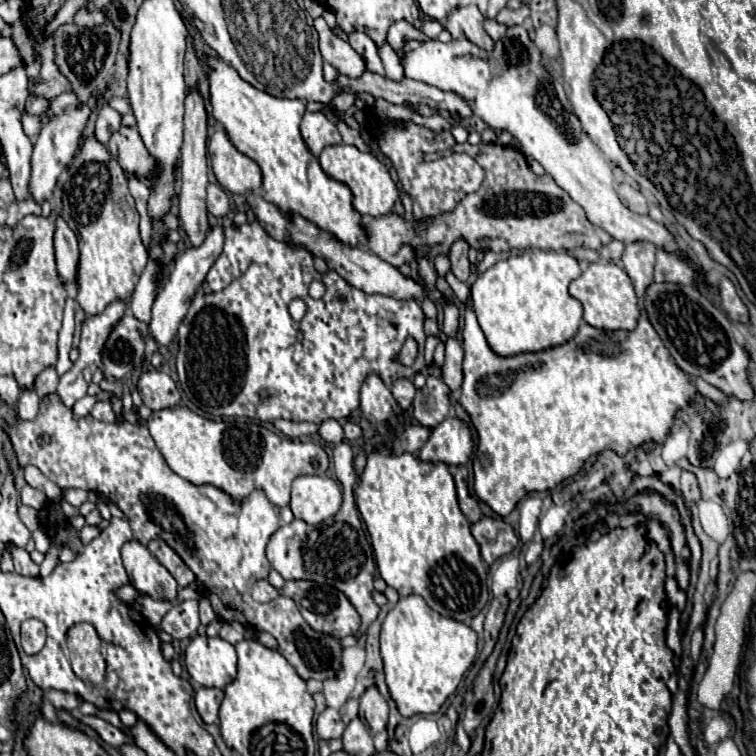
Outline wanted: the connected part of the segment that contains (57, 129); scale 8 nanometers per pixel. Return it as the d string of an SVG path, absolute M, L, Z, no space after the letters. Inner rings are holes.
M92 103L74 107L74 109L66 109L64 113L52 117L52 121L48 121L48 125L42 127L40 137L34 145L34 153L32 153L32 177L30 177L30 185L28 185L30 195L36 203L42 205L44 201L52 199L56 183L58 183L58 175L62 175L62 171L66 169L66 163L72 161L72 157L78 149L78 141L86 127L90 111L92 111Z

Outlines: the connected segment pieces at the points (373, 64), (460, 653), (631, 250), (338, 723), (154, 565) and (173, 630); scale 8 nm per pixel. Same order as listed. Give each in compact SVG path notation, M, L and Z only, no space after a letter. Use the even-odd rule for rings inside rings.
M362 31L350 33L348 43L364 57L368 71L374 71L374 73L384 75L384 65L382 65L380 57L378 57L378 47L376 47L376 43L366 33L362 33Z
M402 597L386 615L380 635L386 685L400 715L438 713L444 701L456 691L464 673L476 657L476 633L468 625L448 621L428 609L422 597Z
M634 241L624 247L622 253L622 263L626 267L626 273L634 281L640 305L644 297L644 289L652 283L652 271L654 271L654 255L656 255L656 245L648 241Z
M326 707L318 719L316 719L316 733L320 739L340 739L342 733L344 733L344 723L340 719L340 713L336 709L330 709Z
M128 541L122 549L122 561L134 589L152 599L176 599L178 585L174 577L148 553L144 545L138 541Z
M188 599L188 601L182 601L180 605L174 605L164 615L162 623L158 627L154 627L154 629L156 631L166 631L172 639L188 639L188 637L196 635L198 627L200 627L198 601Z

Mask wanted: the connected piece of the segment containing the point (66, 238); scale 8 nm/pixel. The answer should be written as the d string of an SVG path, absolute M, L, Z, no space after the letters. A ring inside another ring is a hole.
M58 215L56 217L56 231L54 231L54 249L56 249L56 263L58 273L72 281L76 279L76 261L78 261L78 241L66 221Z

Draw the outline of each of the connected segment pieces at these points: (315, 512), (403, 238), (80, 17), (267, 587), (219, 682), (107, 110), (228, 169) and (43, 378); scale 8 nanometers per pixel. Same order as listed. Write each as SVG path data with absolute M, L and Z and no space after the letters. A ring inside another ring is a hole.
M302 475L292 483L290 509L296 519L310 525L334 517L342 505L342 489L338 481L320 475Z
M500 143L466 145L466 153L480 163L486 177L482 187L468 195L452 213L436 217L430 223L408 223L400 215L384 215L364 223L366 247L382 261L400 267L414 259L414 247L430 247L436 255L448 255L456 239L466 239L474 249L508 251L508 249L550 249L564 251L576 247L600 249L612 237L586 219L584 209L556 185L550 175L534 175L518 149Z
M80 9L80 11L76 13L74 21L76 21L78 25L82 25L82 27L94 27L94 25L104 23L104 15L102 15L102 13L88 13L88 11Z
M260 581L252 589L252 597L260 603L268 603L272 599L272 585L268 581Z
M198 635L186 647L186 669L196 683L224 689L236 679L236 651L220 637Z
M108 103L102 105L102 109L98 111L98 119L96 119L96 139L106 145L112 131L116 131L120 127L120 119L122 117L116 109L112 109Z
M222 129L210 137L208 153L212 159L214 175L224 189L230 193L254 193L260 189L260 167L236 149Z
M55 367L46 368L46 371L36 379L36 385L34 385L40 401L46 401L46 397L52 395L56 387L58 387L58 373Z

